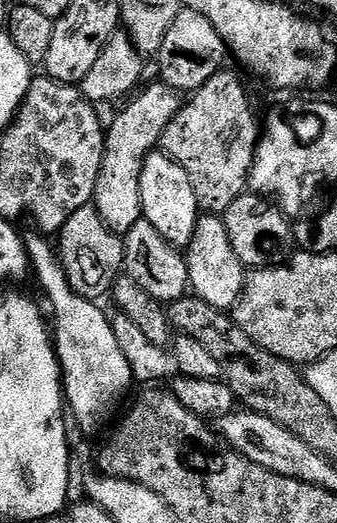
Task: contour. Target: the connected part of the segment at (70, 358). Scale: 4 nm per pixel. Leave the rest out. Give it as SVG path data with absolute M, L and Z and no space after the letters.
M32 235L24 237L25 249L32 275L35 280L37 276L38 286L45 291L53 307L51 332L55 337L57 363L61 370L63 400L72 423L74 420L85 432L97 432L113 415L118 415L121 399L128 394L129 387L134 387L131 368L119 350L115 330L110 317L105 317L104 310L100 308L102 305L75 294L63 274L54 245L50 241L48 244L44 235Z

